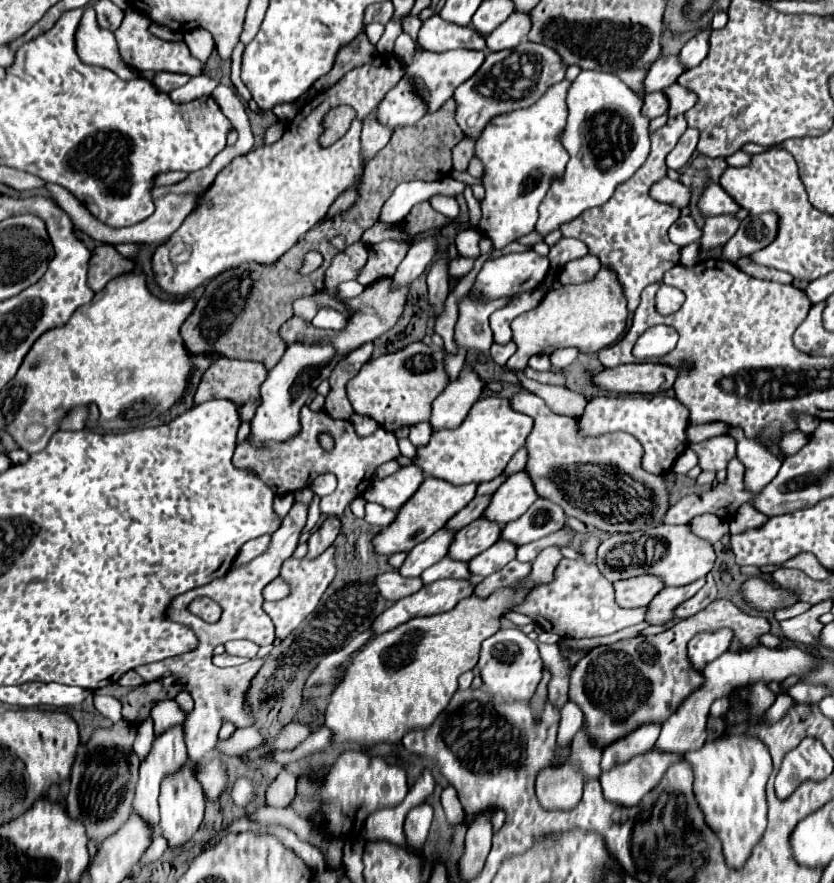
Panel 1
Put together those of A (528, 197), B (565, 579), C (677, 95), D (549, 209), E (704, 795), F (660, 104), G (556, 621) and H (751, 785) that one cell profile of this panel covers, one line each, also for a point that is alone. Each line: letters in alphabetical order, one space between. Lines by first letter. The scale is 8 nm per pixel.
A
B G
C
D
E H
F

